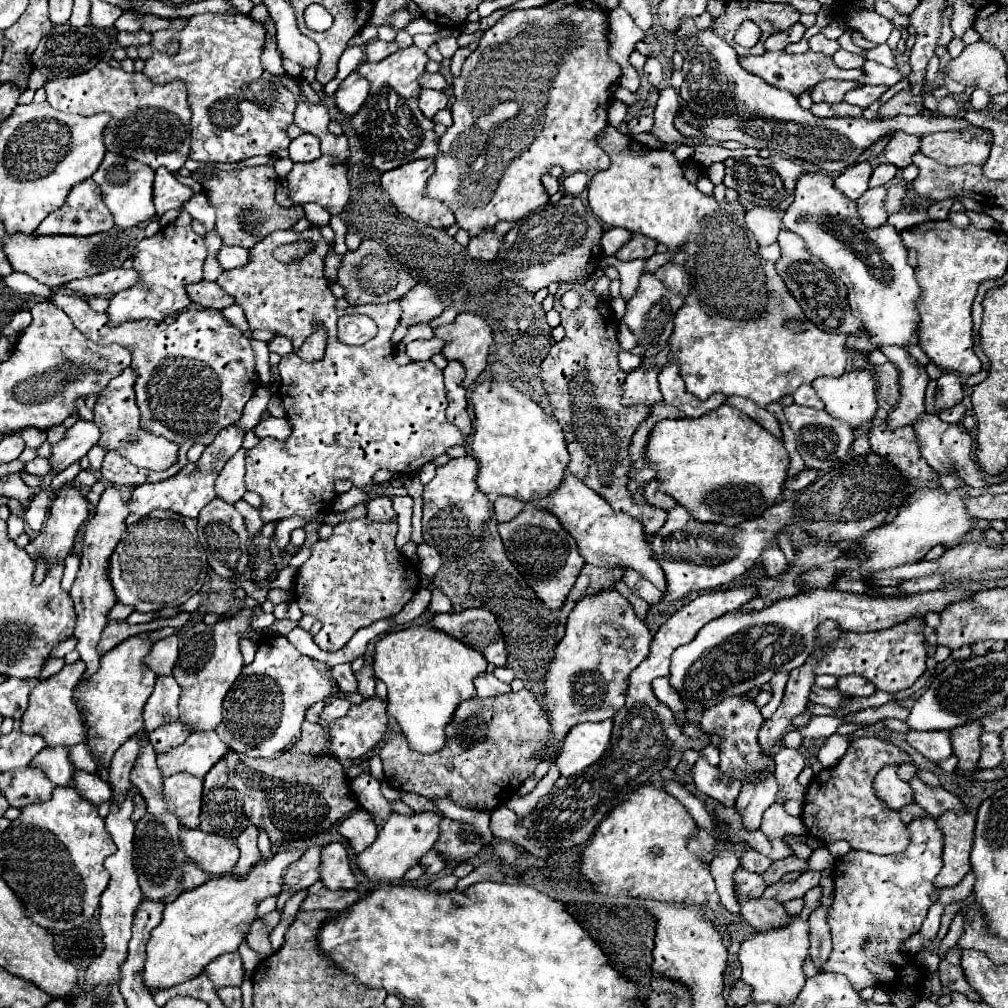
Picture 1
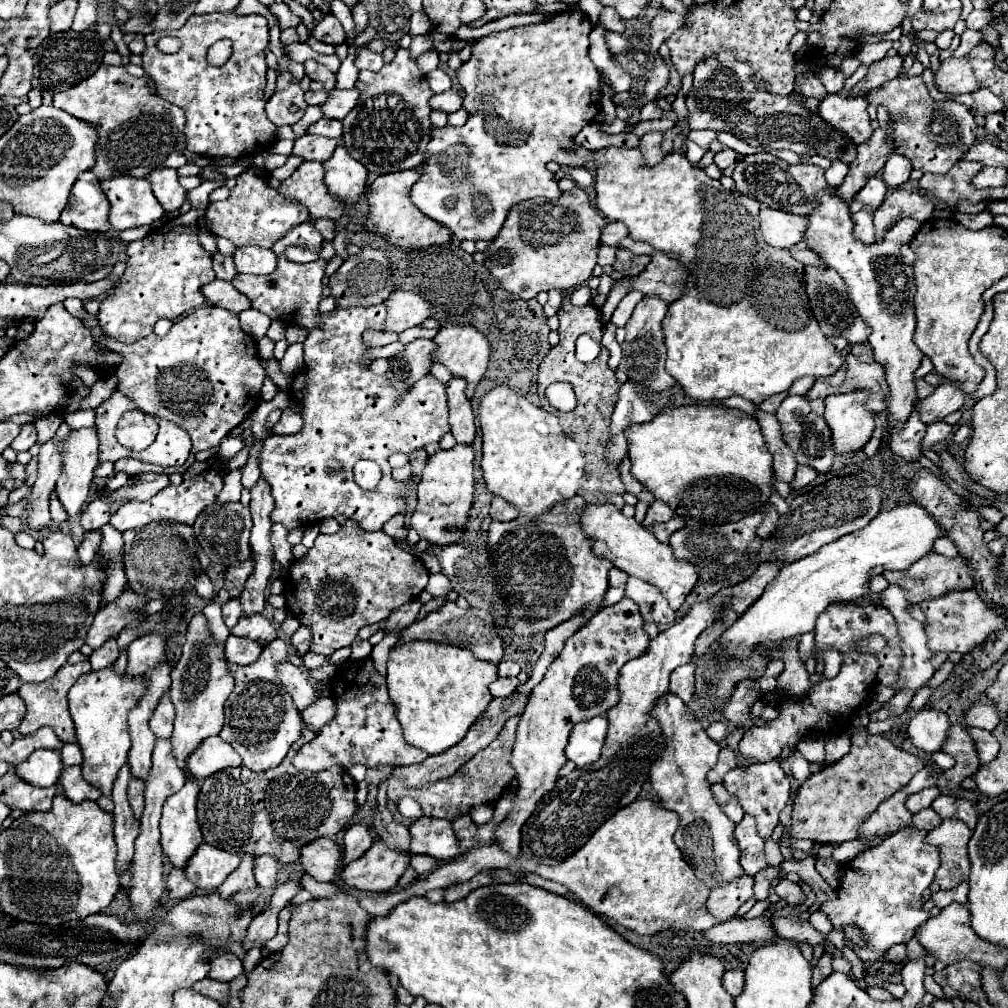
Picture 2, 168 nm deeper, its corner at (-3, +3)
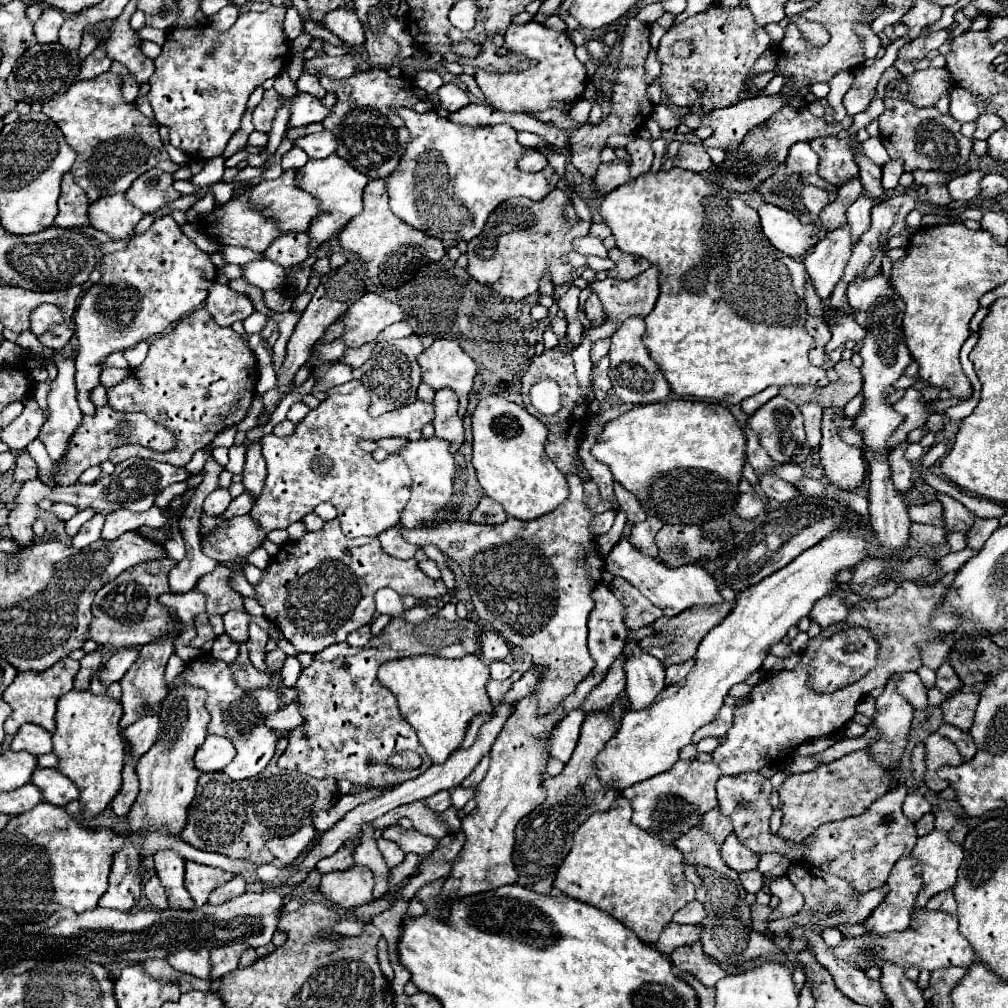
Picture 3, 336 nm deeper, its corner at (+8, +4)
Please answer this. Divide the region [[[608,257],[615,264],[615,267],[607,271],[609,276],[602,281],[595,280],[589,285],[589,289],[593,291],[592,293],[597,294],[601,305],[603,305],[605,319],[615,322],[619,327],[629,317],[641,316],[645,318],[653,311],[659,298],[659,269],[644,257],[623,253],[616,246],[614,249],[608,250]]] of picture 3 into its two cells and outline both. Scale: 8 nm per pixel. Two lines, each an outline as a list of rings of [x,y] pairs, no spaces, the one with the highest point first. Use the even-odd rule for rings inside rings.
[[[616,246],[614,249],[608,250],[608,257],[615,264],[615,267],[607,271],[608,277],[612,277],[612,279],[633,279],[633,277],[641,275],[643,271],[652,265],[652,263],[644,259],[644,257],[623,253],[623,251],[620,251]]]
[[[652,264],[633,279],[619,280],[607,277],[589,285],[592,293],[600,299],[605,319],[621,326],[633,316],[649,315],[660,294],[659,269]]]

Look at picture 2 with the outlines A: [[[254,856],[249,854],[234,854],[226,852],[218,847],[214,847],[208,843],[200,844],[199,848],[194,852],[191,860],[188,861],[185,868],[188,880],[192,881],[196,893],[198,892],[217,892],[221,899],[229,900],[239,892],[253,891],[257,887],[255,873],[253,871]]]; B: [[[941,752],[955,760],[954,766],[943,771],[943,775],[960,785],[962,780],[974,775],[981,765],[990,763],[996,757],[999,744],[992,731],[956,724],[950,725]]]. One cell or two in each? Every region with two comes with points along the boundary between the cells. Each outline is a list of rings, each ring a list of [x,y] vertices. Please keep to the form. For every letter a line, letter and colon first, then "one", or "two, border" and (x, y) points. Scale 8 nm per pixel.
A: two, border (242, 856), (237, 867), (221, 883), (216, 891)
B: two, border (967, 727), (966, 731), (972, 740), (977, 758), (981, 764)

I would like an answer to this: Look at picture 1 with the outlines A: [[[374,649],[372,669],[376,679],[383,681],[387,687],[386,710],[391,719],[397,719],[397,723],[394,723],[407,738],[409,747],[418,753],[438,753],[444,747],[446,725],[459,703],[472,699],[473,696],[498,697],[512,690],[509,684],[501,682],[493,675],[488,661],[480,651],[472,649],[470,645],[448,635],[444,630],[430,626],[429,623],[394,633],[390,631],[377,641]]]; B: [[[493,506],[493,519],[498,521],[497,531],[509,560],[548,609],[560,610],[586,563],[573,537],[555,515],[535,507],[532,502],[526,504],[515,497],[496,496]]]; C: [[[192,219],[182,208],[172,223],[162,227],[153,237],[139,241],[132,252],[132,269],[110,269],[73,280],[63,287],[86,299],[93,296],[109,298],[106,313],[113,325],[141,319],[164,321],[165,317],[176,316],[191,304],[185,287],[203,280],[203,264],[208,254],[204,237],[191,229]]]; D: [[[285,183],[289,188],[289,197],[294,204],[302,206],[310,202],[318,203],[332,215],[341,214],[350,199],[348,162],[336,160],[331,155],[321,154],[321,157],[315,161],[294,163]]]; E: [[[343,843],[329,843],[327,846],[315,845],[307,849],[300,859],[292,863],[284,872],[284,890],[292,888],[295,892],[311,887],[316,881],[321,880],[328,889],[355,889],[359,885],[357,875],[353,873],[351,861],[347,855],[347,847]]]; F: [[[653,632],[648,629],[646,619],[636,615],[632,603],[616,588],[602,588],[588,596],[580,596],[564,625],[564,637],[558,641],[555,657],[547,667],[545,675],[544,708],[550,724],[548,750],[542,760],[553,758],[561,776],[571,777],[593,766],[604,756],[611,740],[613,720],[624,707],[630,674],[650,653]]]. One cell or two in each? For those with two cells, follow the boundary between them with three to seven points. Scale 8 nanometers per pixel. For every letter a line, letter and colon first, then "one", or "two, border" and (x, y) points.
A: two, border (490, 668), (480, 672), (473, 679), (472, 682), (476, 695)
B: two, border (526, 504), (514, 518), (498, 522)
C: two, border (133, 267), (139, 276), (137, 282), (108, 297)
D: one
E: two, border (324, 847), (321, 850), (320, 879)
F: two, border (611, 719), (578, 722), (560, 742), (558, 753)

